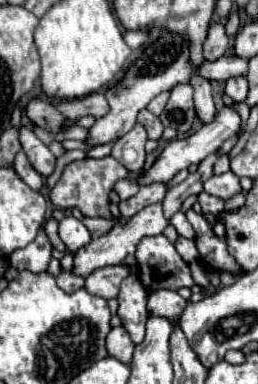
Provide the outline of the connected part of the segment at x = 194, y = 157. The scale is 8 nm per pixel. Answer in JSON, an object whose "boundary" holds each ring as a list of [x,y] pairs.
{"boundary":[[[224,107],[210,125],[202,125],[202,129],[198,129],[194,135],[190,135],[186,139],[174,139],[174,141],[170,141],[164,147],[164,151],[158,155],[158,159],[154,161],[154,165],[148,171],[144,171],[144,175],[138,179],[138,183],[140,185],[150,185],[150,183],[166,183],[166,181],[170,181],[178,171],[188,169],[192,163],[200,163],[204,157],[208,157],[210,153],[214,153],[214,149],[220,149],[220,145],[228,137],[232,137],[234,133],[238,133],[240,123],[242,123],[240,115],[234,109]]]}

